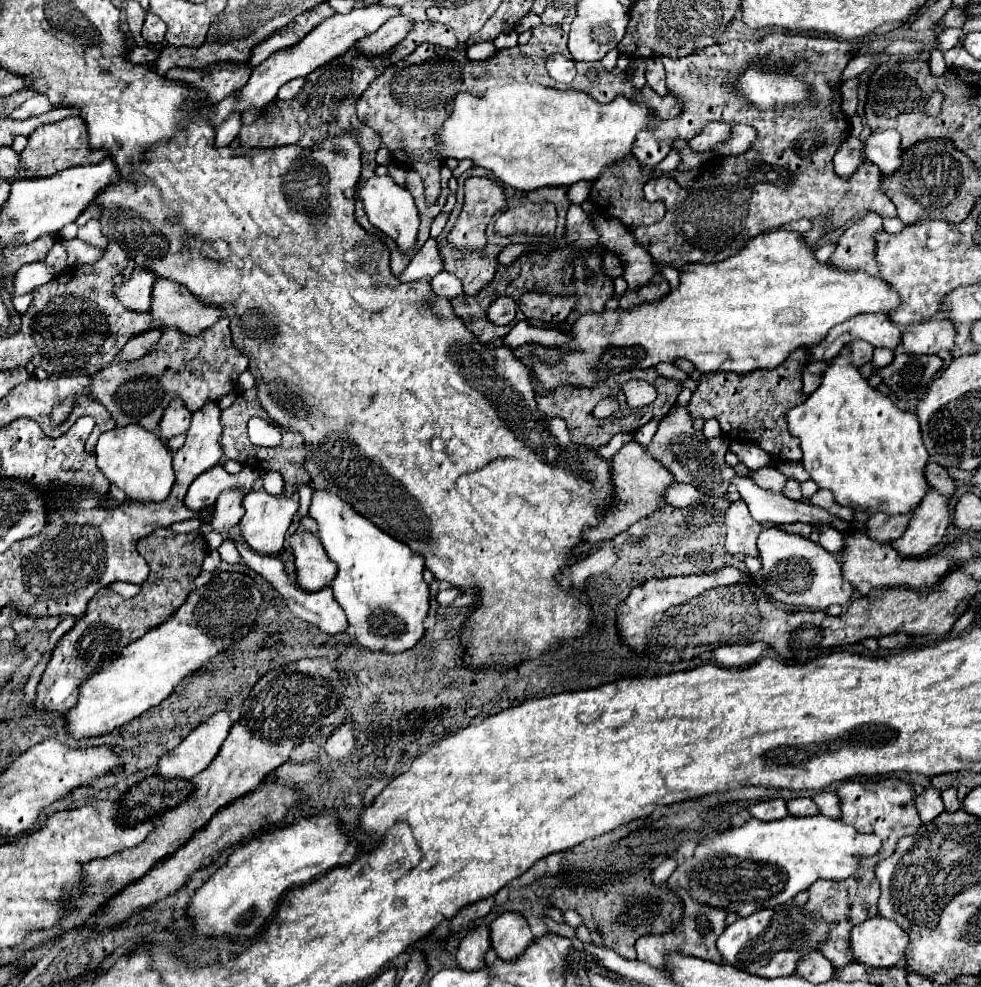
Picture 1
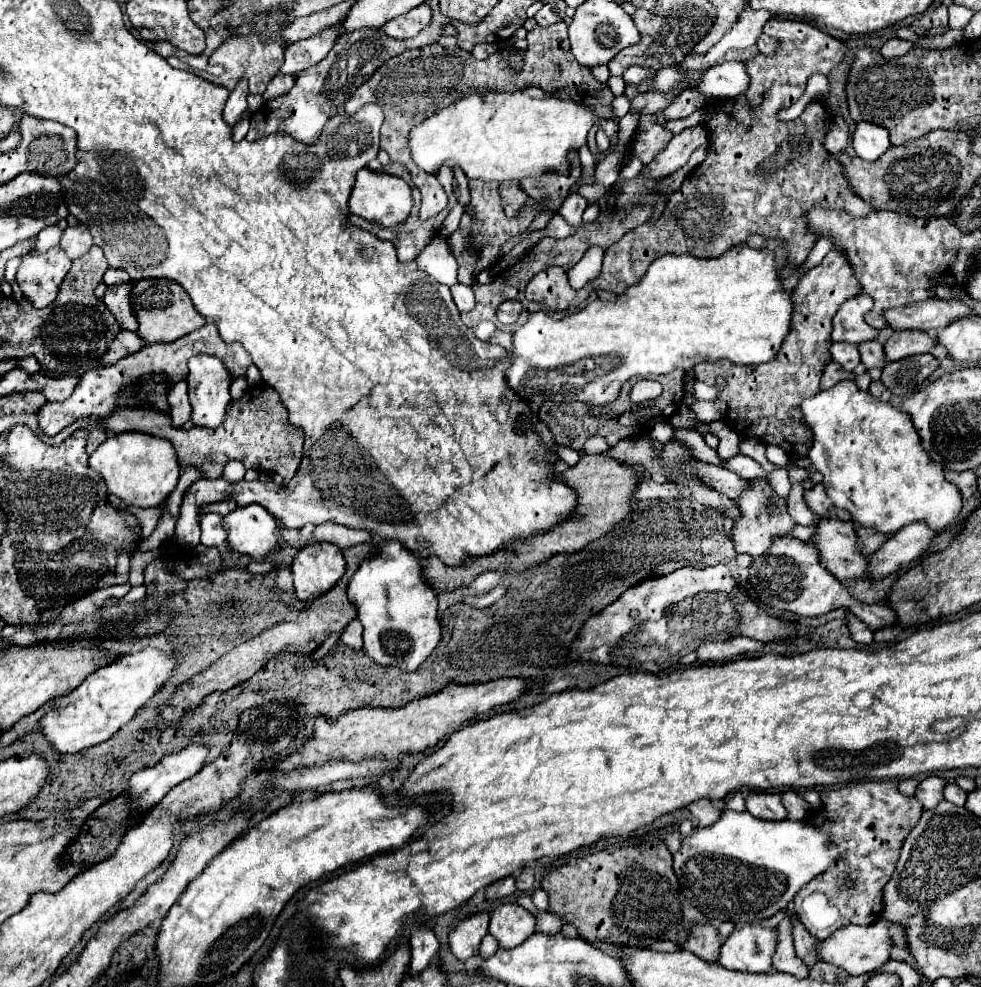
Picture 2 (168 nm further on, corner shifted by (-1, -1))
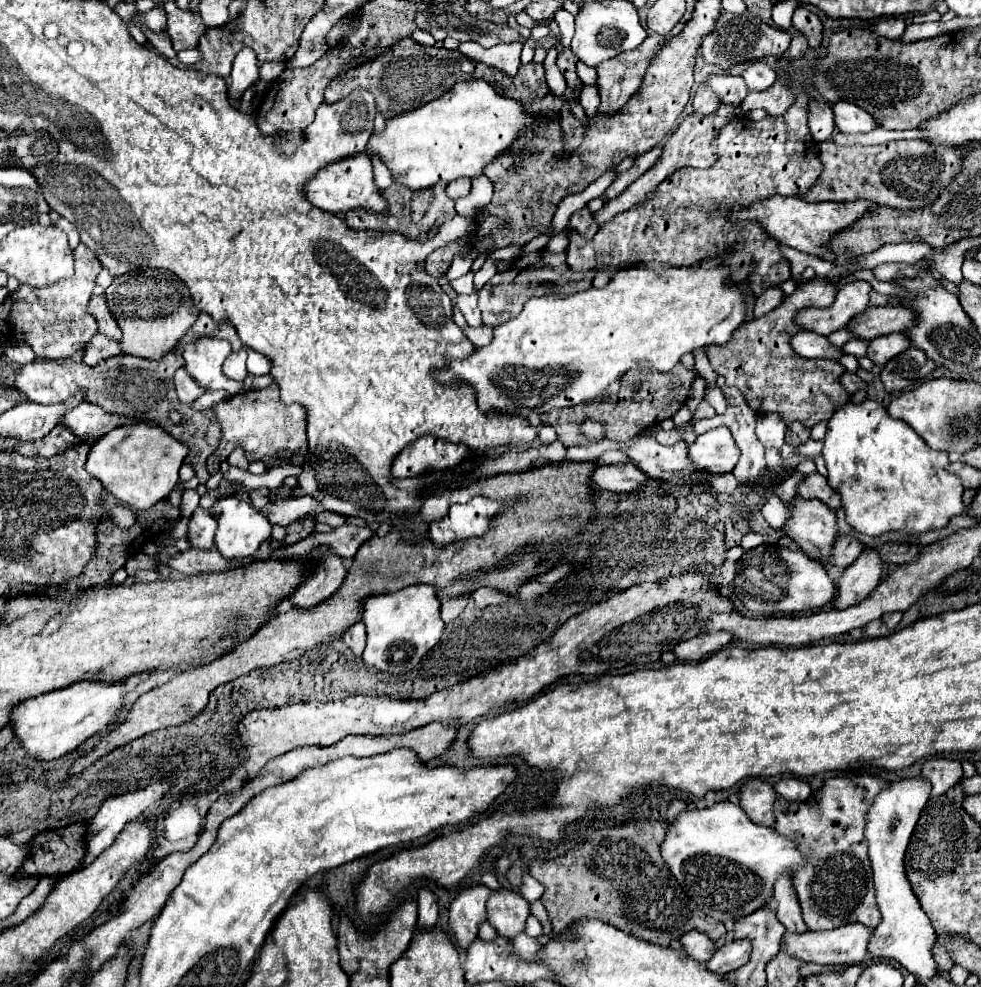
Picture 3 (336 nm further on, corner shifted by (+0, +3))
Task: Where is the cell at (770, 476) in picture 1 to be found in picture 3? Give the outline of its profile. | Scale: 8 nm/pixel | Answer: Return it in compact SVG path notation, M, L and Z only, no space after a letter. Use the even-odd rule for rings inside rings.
M717 427L699 435L697 441L689 447L693 465L709 473L731 473L739 455L741 451L727 427Z

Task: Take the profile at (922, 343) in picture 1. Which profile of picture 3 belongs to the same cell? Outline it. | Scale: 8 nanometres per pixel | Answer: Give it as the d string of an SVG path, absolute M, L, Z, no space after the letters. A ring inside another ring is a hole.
M889 333L889 335L881 335L869 341L869 349L867 349L867 357L883 367L889 359L893 359L895 355L903 353L907 347L911 347L911 339L907 339L905 333Z

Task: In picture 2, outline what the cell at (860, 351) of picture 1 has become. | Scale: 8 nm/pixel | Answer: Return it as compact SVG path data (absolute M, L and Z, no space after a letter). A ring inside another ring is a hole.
M832 343L830 355L832 355L832 361L846 367L846 371L852 371L860 363L860 353L858 353L856 345L852 345L852 343Z

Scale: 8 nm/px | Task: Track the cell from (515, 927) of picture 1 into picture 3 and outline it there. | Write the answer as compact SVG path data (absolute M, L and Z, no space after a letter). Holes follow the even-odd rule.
M509 889L493 893L487 901L487 921L497 929L499 935L507 939L513 939L513 935L525 931L527 917L529 903Z

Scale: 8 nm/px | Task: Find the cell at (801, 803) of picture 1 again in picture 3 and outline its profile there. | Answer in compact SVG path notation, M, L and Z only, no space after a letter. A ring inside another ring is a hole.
M783 777L781 781L777 781L775 789L779 791L779 795L787 801L793 801L793 803L803 803L809 795L811 795L811 789L805 781L799 781L795 777Z

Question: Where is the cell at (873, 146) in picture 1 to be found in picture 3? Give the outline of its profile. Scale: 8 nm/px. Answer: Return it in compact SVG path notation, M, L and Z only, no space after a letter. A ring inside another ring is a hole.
M847 101L835 103L833 113L835 113L837 129L845 135L869 133L877 127L877 121L875 121L875 117L871 117L871 113L863 111L861 107L857 107L853 103L847 103Z

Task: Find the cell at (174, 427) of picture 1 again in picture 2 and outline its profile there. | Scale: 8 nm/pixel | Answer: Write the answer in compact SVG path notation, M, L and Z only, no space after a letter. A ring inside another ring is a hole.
M178 381L172 385L168 393L170 401L170 419L176 427L182 427L190 419L190 401L188 401L188 385L186 381Z

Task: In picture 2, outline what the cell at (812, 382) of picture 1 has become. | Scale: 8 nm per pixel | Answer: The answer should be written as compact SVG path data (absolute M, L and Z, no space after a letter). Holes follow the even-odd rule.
M830 361L826 365L826 369L824 369L824 375L822 375L822 389L830 389L830 387L834 387L840 381L854 381L854 379L856 379L854 373L848 373L838 363Z

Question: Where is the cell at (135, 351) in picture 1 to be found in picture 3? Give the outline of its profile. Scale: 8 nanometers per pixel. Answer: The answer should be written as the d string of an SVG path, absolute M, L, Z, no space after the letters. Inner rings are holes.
M99 333L91 339L91 343L87 343L85 353L83 353L83 361L87 365L97 365L99 361L103 361L107 357L113 357L113 355L119 355L119 353L121 353L119 341L109 339L107 335Z

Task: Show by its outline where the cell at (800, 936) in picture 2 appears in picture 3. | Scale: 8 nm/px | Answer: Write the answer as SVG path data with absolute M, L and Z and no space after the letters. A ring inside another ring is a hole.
M781 877L775 883L775 905L777 905L777 919L785 925L787 933L805 933L809 931L801 919L801 907L797 901L797 893L791 885L791 879Z

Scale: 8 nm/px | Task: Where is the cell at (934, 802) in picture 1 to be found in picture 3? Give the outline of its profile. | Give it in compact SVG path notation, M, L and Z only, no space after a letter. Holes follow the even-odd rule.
M931 757L923 763L921 777L931 783L931 797L939 797L961 781L963 771L961 771L959 761L951 761L951 759L943 759L943 757Z

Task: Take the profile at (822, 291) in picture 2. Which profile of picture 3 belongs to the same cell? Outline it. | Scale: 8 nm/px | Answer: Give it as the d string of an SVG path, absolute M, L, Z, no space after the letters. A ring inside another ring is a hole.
M813 277L807 283L801 283L795 293L785 295L783 303L771 313L759 319L751 319L739 331L735 331L735 339L731 339L731 343L705 347L713 371L717 375L723 375L729 387L737 387L747 399L749 407L757 411L757 415L777 413L787 427L799 421L807 429L817 425L817 417L819 421L827 421L839 403L849 401L849 393L839 383L839 375L845 369L837 361L803 359L801 355L795 355L795 349L789 341L791 335L805 331L795 323L795 315L801 309L809 307L831 307L837 291L839 287L827 283L823 277Z

